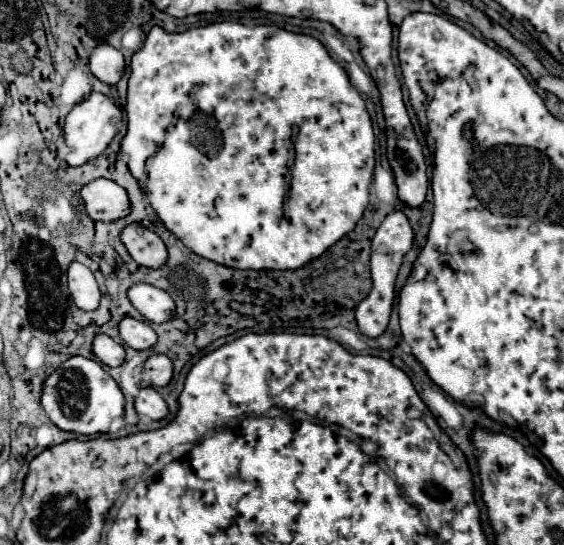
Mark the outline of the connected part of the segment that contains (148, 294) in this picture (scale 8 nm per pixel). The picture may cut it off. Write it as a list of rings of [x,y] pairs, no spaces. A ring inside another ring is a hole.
[[[137,282],[127,290],[129,302],[149,320],[149,322],[165,322],[175,314],[175,302],[165,290],[159,290],[151,284]]]

